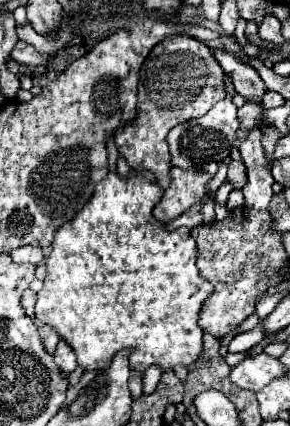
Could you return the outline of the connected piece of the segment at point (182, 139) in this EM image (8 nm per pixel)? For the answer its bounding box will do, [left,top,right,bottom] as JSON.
[166,74,240,170]

